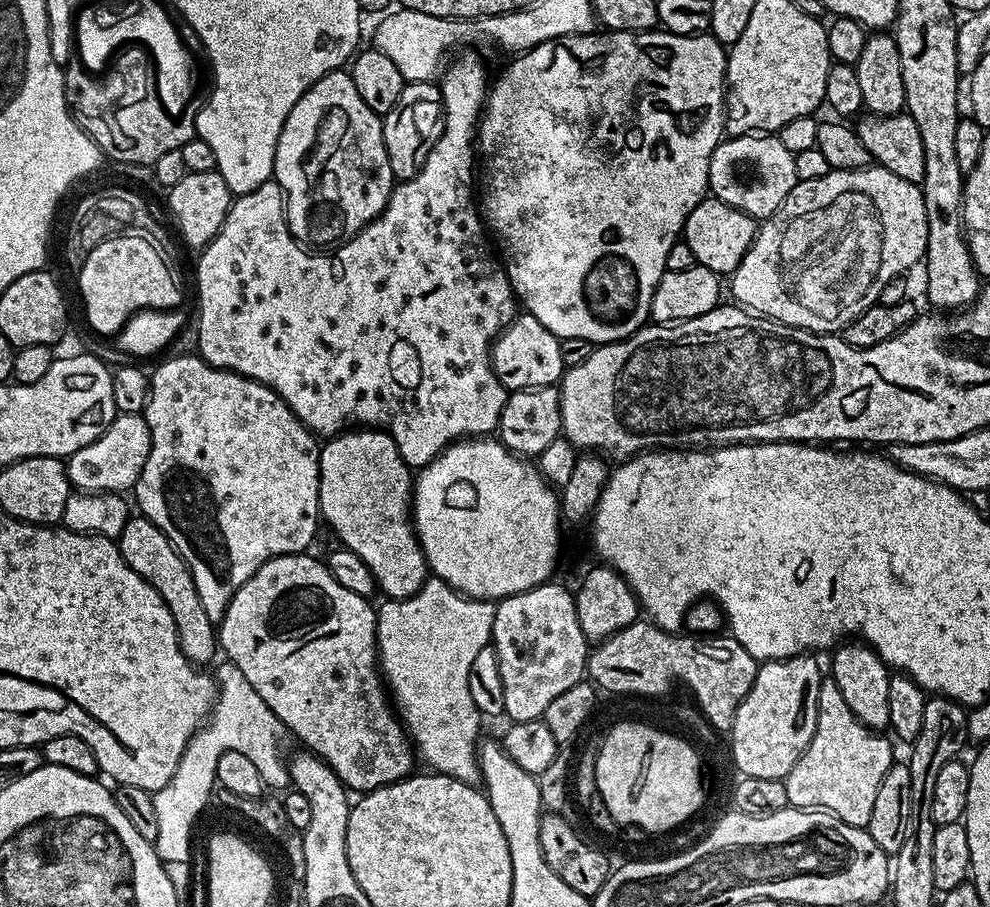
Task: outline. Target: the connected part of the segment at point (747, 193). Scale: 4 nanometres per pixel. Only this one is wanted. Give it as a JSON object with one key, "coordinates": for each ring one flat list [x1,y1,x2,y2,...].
{"coordinates":[[740,135,744,136,736,136,733,140,731,138,721,140,720,145,716,147,714,154,709,158,708,187,711,195,717,200,726,202,726,206,734,206,738,210,742,210,747,216,753,218,770,217,779,210,782,202,786,202,786,194,790,194,790,190,794,190,794,186,798,183,794,174,794,153,786,150,786,146,782,146,779,135]]}

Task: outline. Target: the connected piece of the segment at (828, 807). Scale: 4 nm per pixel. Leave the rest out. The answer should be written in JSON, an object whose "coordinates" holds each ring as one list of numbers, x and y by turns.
{"coordinates":[[830,678,821,679,818,690,818,722,814,726,814,738,810,738,810,746,806,746,802,758,794,762,794,770,790,770,790,774,783,779,789,805,793,808,832,812,850,826,867,829,870,813,874,810,874,798,878,794,878,786,882,786,882,778,886,778,886,770,890,770,894,762,893,741,885,736,879,731,867,728,854,714,854,710,846,706,846,698,842,698,838,682]]}

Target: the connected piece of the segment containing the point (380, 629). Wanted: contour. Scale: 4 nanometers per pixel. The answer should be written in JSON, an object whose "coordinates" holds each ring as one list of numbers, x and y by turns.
{"coordinates":[[429,578,424,581,423,586,412,596,407,596,405,600,394,600,391,598,383,601,384,605,376,608,376,655,378,657,378,667,382,673,382,679,390,693,390,699,400,717,401,724,404,725,415,751,429,764,433,773,449,776,458,782,476,786,481,783,480,779,480,757,478,755,478,745,481,743,480,723,482,717,478,706,474,706,474,698,470,695,470,666,474,663,474,658,482,649,489,647,494,630,494,614,496,604,491,600,473,600,464,596,460,592,454,591,446,582]]}

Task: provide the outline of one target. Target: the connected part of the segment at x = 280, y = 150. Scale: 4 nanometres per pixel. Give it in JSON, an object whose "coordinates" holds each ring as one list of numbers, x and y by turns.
{"coordinates":[[351,71,326,74,314,82,314,86,310,86,310,90,306,90,298,102,294,102,294,110,290,110,282,126,282,134,278,134,272,175,284,194,284,216,288,220,288,228,301,242,307,241,307,236,312,232,308,219,312,216,312,208,320,203,324,203,330,211,337,212,336,220,340,225,336,232,340,238,355,236,382,214,394,187,390,158,386,158,384,126,378,113,362,102,358,89,354,87]]}

